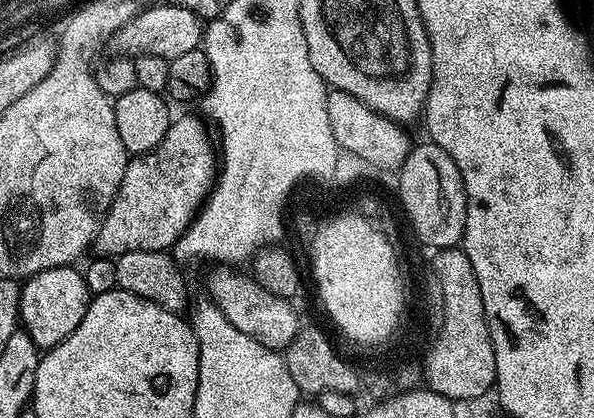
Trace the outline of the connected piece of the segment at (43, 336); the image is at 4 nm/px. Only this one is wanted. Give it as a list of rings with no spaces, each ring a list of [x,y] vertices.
[[[67,266],[44,270],[21,285],[22,293],[18,299],[20,324],[39,350],[49,350],[64,342],[64,338],[68,338],[68,334],[80,326],[80,318],[84,318],[88,310],[92,297],[85,275],[76,269]]]

